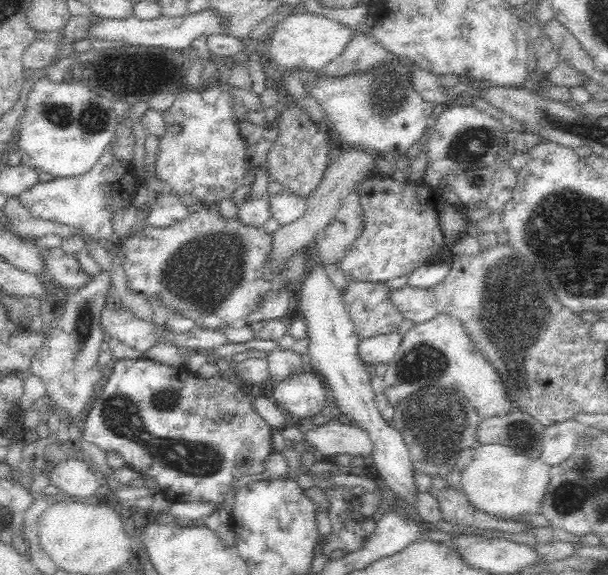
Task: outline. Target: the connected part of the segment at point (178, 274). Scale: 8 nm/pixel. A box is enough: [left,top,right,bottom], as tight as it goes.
[119,201,318,329]

